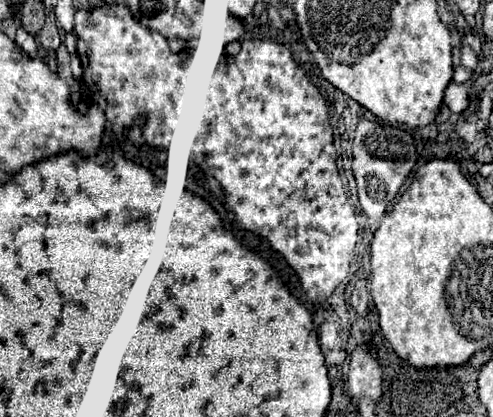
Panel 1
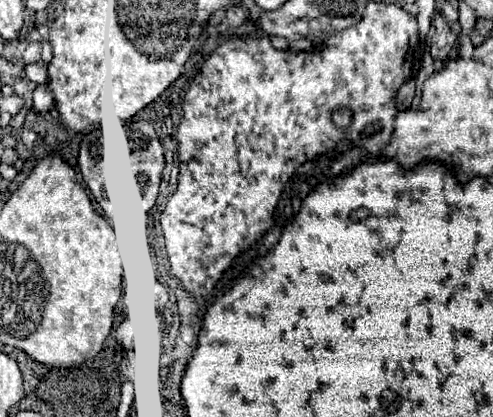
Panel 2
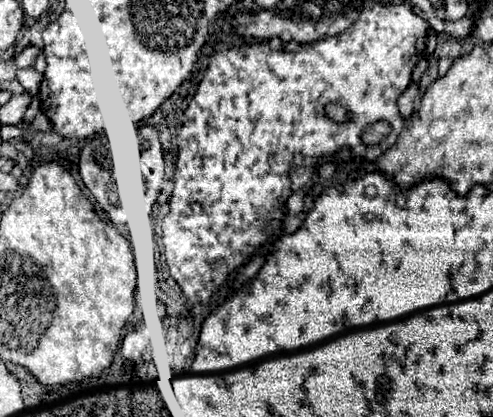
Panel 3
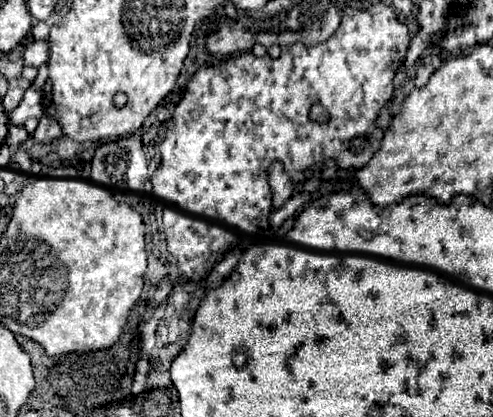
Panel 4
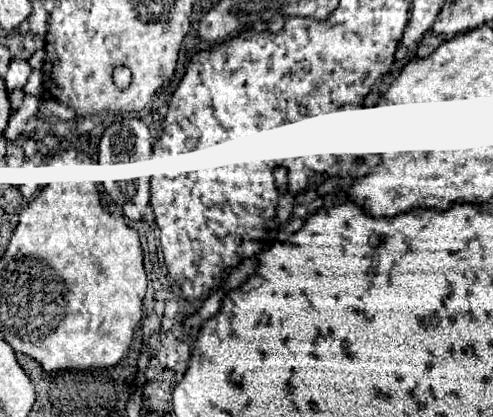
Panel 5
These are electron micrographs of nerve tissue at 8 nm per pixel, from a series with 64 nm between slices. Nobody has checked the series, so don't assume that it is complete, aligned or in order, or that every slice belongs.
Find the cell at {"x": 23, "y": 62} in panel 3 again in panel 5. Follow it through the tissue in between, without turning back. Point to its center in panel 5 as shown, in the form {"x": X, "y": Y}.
{"x": 39, "y": 21}

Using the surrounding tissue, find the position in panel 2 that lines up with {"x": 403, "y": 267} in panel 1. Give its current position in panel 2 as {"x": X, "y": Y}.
{"x": 84, "y": 266}

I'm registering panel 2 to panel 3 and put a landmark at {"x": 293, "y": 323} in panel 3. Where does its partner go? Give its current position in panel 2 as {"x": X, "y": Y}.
{"x": 293, "y": 311}

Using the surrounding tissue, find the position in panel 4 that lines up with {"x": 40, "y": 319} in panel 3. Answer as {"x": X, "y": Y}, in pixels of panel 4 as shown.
{"x": 49, "y": 295}

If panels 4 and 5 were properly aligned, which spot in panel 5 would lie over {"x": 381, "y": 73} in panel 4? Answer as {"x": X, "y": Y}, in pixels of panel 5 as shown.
{"x": 381, "y": 50}

